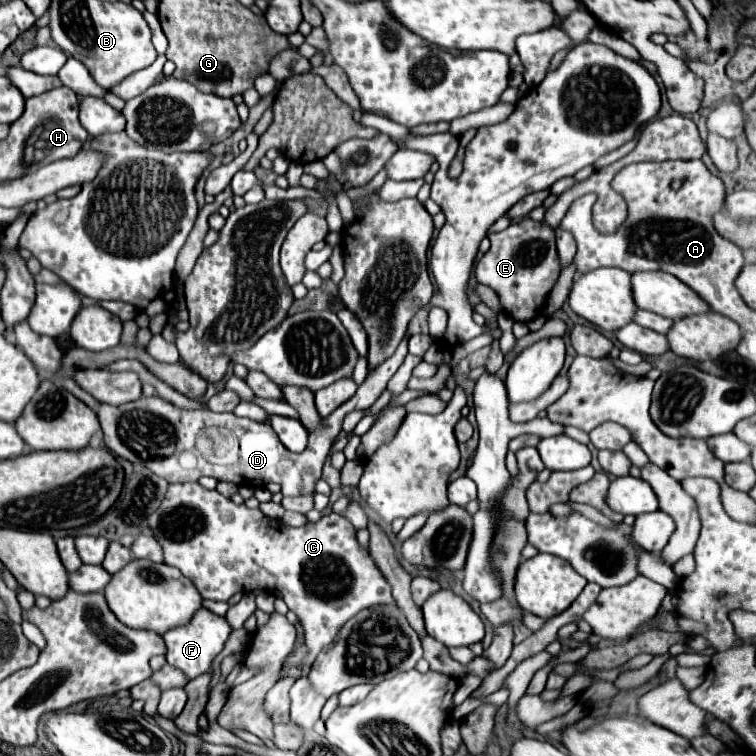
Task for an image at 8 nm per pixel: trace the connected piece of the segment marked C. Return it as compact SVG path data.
M193 482L169 484L161 506L151 516L147 516L147 522L155 540L163 548L165 562L179 568L197 586L203 598L227 602L235 592L241 592L241 586L245 592L261 588L283 598L289 610L297 614L305 630L307 656L299 668L311 666L319 652L335 640L337 632L351 616L379 604L395 604L387 580L383 580L383 574L375 568L369 552L359 546L353 524L335 512L323 516L315 524L309 522L301 528L287 528L281 520L269 518L261 510L249 510L245 504L237 506L217 490L207 490Z

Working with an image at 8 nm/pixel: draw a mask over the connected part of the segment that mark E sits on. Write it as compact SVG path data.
M523 218L521 222L513 222L503 232L489 234L489 240L491 240L489 252L475 266L477 280L481 284L491 286L499 294L503 310L513 320L517 322L533 320L541 312L561 272L555 248L555 230L549 228L545 222Z

